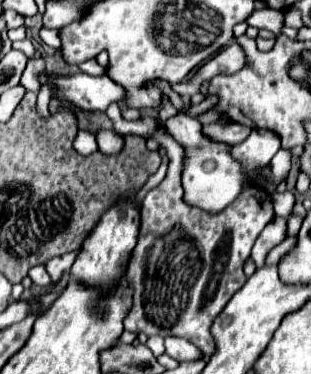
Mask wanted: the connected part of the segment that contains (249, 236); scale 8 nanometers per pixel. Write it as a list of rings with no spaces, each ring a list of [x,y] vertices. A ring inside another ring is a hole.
[[[162,123],[158,125],[158,129],[154,129],[150,139],[158,141],[160,147],[166,149],[170,163],[168,163],[168,173],[164,181],[146,195],[140,209],[138,245],[132,251],[132,259],[126,271],[126,281],[132,289],[132,307],[124,317],[124,329],[136,335],[146,333],[146,335],[162,335],[162,337],[166,335],[184,337],[190,343],[194,343],[206,357],[210,357],[214,353],[214,339],[210,335],[210,325],[214,317],[232,299],[232,295],[238,289],[242,289],[242,285],[246,283],[246,275],[242,267],[250,257],[256,237],[274,219],[272,199],[270,199],[270,193],[266,193],[262,187],[246,187],[244,193],[218,215],[210,215],[202,209],[190,207],[182,201],[182,185],[180,185],[182,147],[168,133],[168,129],[164,129]]]

